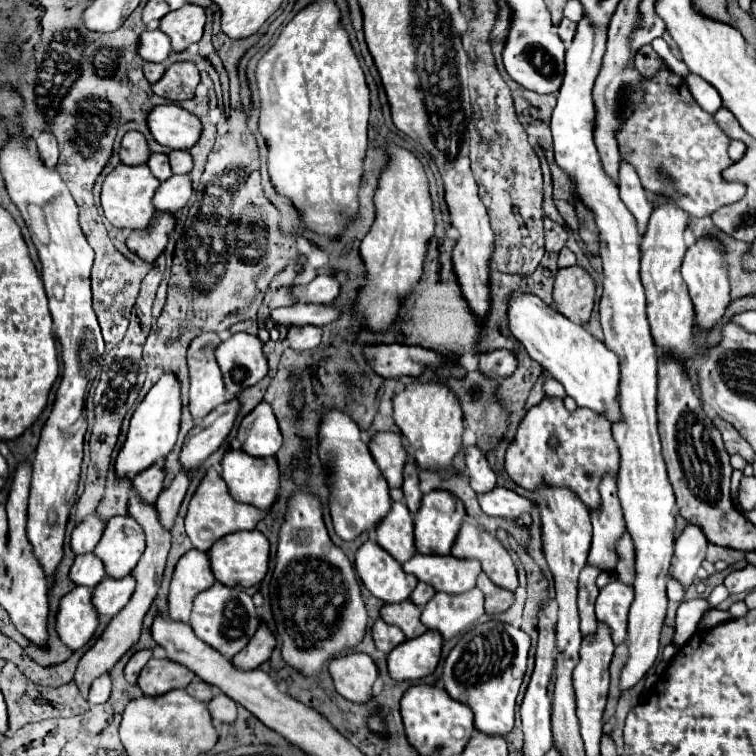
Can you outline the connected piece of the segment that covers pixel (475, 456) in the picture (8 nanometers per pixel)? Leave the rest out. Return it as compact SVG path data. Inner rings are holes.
M477 447L467 449L465 463L467 463L467 473L469 473L469 479L471 479L471 487L477 493L485 493L485 491L491 491L495 487L495 473L489 467L481 449L477 449Z

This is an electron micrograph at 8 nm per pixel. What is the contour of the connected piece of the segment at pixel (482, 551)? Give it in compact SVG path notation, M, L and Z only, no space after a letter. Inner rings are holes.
M463 523L451 555L459 559L479 559L487 577L501 589L517 589L517 567L507 549L497 541L495 535L479 525Z

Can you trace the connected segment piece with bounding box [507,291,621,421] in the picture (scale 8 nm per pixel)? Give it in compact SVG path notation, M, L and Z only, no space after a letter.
M513 291L507 297L507 319L513 337L527 349L529 357L535 359L551 377L555 377L575 399L579 407L589 407L597 413L607 413L609 421L619 421L619 359L605 347L603 341L595 339L581 325L561 315L555 307L547 305L535 293Z

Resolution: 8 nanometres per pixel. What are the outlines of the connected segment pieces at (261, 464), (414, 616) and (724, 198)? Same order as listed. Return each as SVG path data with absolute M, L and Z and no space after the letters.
M229 449L221 461L221 467L223 467L221 475L225 477L225 483L233 499L237 499L239 503L255 505L261 511L267 511L273 505L279 493L279 467L275 457L253 457L247 455L243 449Z
M403 601L397 605L383 605L381 609L381 619L389 625L397 625L407 639L419 637L427 631L427 627L423 627L423 623L419 621L419 615L421 607L413 605L411 601Z
M663 69L653 79L645 79L643 89L643 103L635 107L631 119L617 133L619 149L637 169L643 187L651 193L669 195L691 217L711 215L721 205L741 199L745 187L727 183L721 175L733 163L727 153L731 139L695 103L683 79Z

